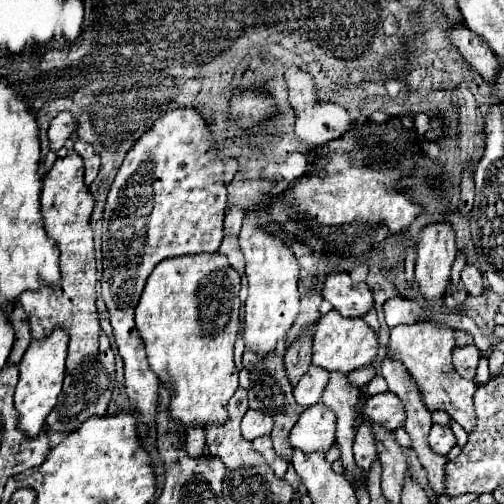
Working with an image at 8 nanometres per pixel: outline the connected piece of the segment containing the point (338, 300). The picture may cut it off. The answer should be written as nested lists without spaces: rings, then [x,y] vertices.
[[[332,270],[326,276],[322,298],[328,300],[344,318],[360,318],[374,308],[372,292],[364,282],[356,284],[344,270]]]

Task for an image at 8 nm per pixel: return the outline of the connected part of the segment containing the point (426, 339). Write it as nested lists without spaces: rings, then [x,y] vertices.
[[[422,318],[414,326],[396,326],[390,334],[388,350],[404,362],[410,374],[416,378],[416,384],[422,392],[424,406],[432,410],[448,412],[468,434],[476,428],[476,412],[472,404],[472,396],[476,392],[476,384],[464,380],[456,374],[452,366],[452,348],[454,348],[454,328],[432,324],[428,318]]]

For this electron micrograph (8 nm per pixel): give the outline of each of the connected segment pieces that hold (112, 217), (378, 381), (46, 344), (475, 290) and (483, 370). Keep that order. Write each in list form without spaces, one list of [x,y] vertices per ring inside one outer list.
[[[176,108],[160,116],[148,132],[144,132],[126,154],[114,184],[110,186],[106,208],[104,208],[104,226],[102,226],[102,298],[110,312],[110,322],[114,328],[114,338],[118,352],[124,360],[126,370],[126,392],[130,402],[136,408],[136,416],[152,426],[158,412],[158,376],[150,370],[144,350],[144,340],[140,338],[134,322],[134,310],[138,306],[140,294],[144,290],[148,274],[156,268],[158,262],[172,256],[216,252],[222,244],[224,230],[224,210],[228,204],[228,192],[224,182],[224,164],[218,156],[216,142],[206,126],[206,120],[194,108]]]
[[[376,375],[367,385],[367,394],[369,395],[376,395],[386,391],[389,391],[388,385],[380,375]]]
[[[54,328],[46,338],[42,340],[32,340],[28,350],[24,352],[18,368],[20,368],[20,380],[16,386],[16,410],[20,414],[20,428],[28,434],[28,436],[36,436],[46,422],[46,416],[50,414],[50,410],[56,406],[58,394],[62,390],[62,382],[64,382],[64,372],[66,372],[66,350],[68,350],[68,332],[62,328]]]
[[[466,264],[464,266],[464,270],[462,270],[462,282],[464,282],[464,286],[466,286],[466,290],[468,290],[468,294],[470,296],[480,296],[482,294],[482,272],[476,268],[476,266],[472,266],[472,264]]]
[[[482,356],[480,359],[477,372],[476,372],[476,378],[474,378],[474,382],[478,384],[478,386],[482,386],[482,384],[486,384],[490,380],[490,371],[488,367],[488,359],[486,356]]]

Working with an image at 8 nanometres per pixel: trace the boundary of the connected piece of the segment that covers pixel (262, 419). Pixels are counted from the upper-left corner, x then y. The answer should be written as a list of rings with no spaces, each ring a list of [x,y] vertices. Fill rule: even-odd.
[[[248,410],[242,420],[242,436],[246,440],[254,440],[258,436],[270,434],[272,426],[274,426],[274,420],[268,414],[264,414],[260,410]]]

